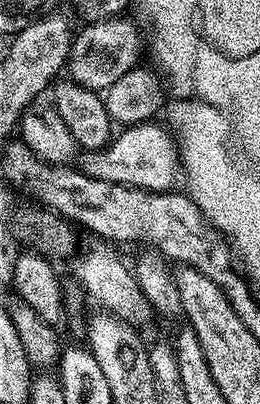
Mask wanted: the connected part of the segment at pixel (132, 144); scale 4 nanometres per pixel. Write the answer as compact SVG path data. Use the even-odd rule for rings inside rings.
M159 122L133 124L122 129L104 150L93 150L87 168L98 180L111 180L115 184L128 184L144 192L173 192L184 179L183 162L179 158L176 137L170 136Z

